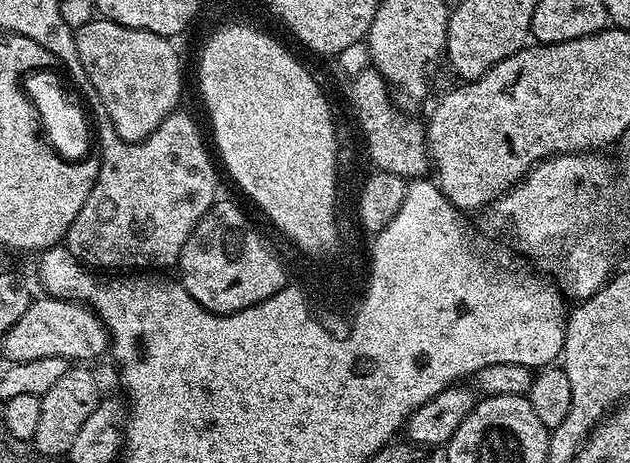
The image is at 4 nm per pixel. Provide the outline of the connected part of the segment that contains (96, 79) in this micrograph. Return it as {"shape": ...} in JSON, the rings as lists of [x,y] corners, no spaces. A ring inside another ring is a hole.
{"shape":[[[95,17],[92,22],[74,31],[74,40],[76,41],[76,53],[80,53],[80,65],[84,65],[84,73],[88,73],[88,81],[92,81],[92,89],[100,97],[116,133],[125,143],[141,143],[143,139],[148,138],[161,125],[168,116],[175,114],[179,110],[178,102],[182,99],[182,59],[178,56],[178,51],[173,47],[171,40],[165,35],[148,33],[144,29],[132,29],[119,23],[113,23],[110,19]]]}

